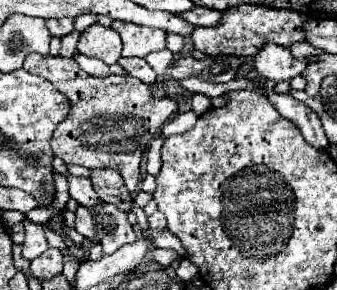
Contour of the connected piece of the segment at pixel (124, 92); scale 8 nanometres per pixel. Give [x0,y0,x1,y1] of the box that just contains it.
[23,53,177,193]

